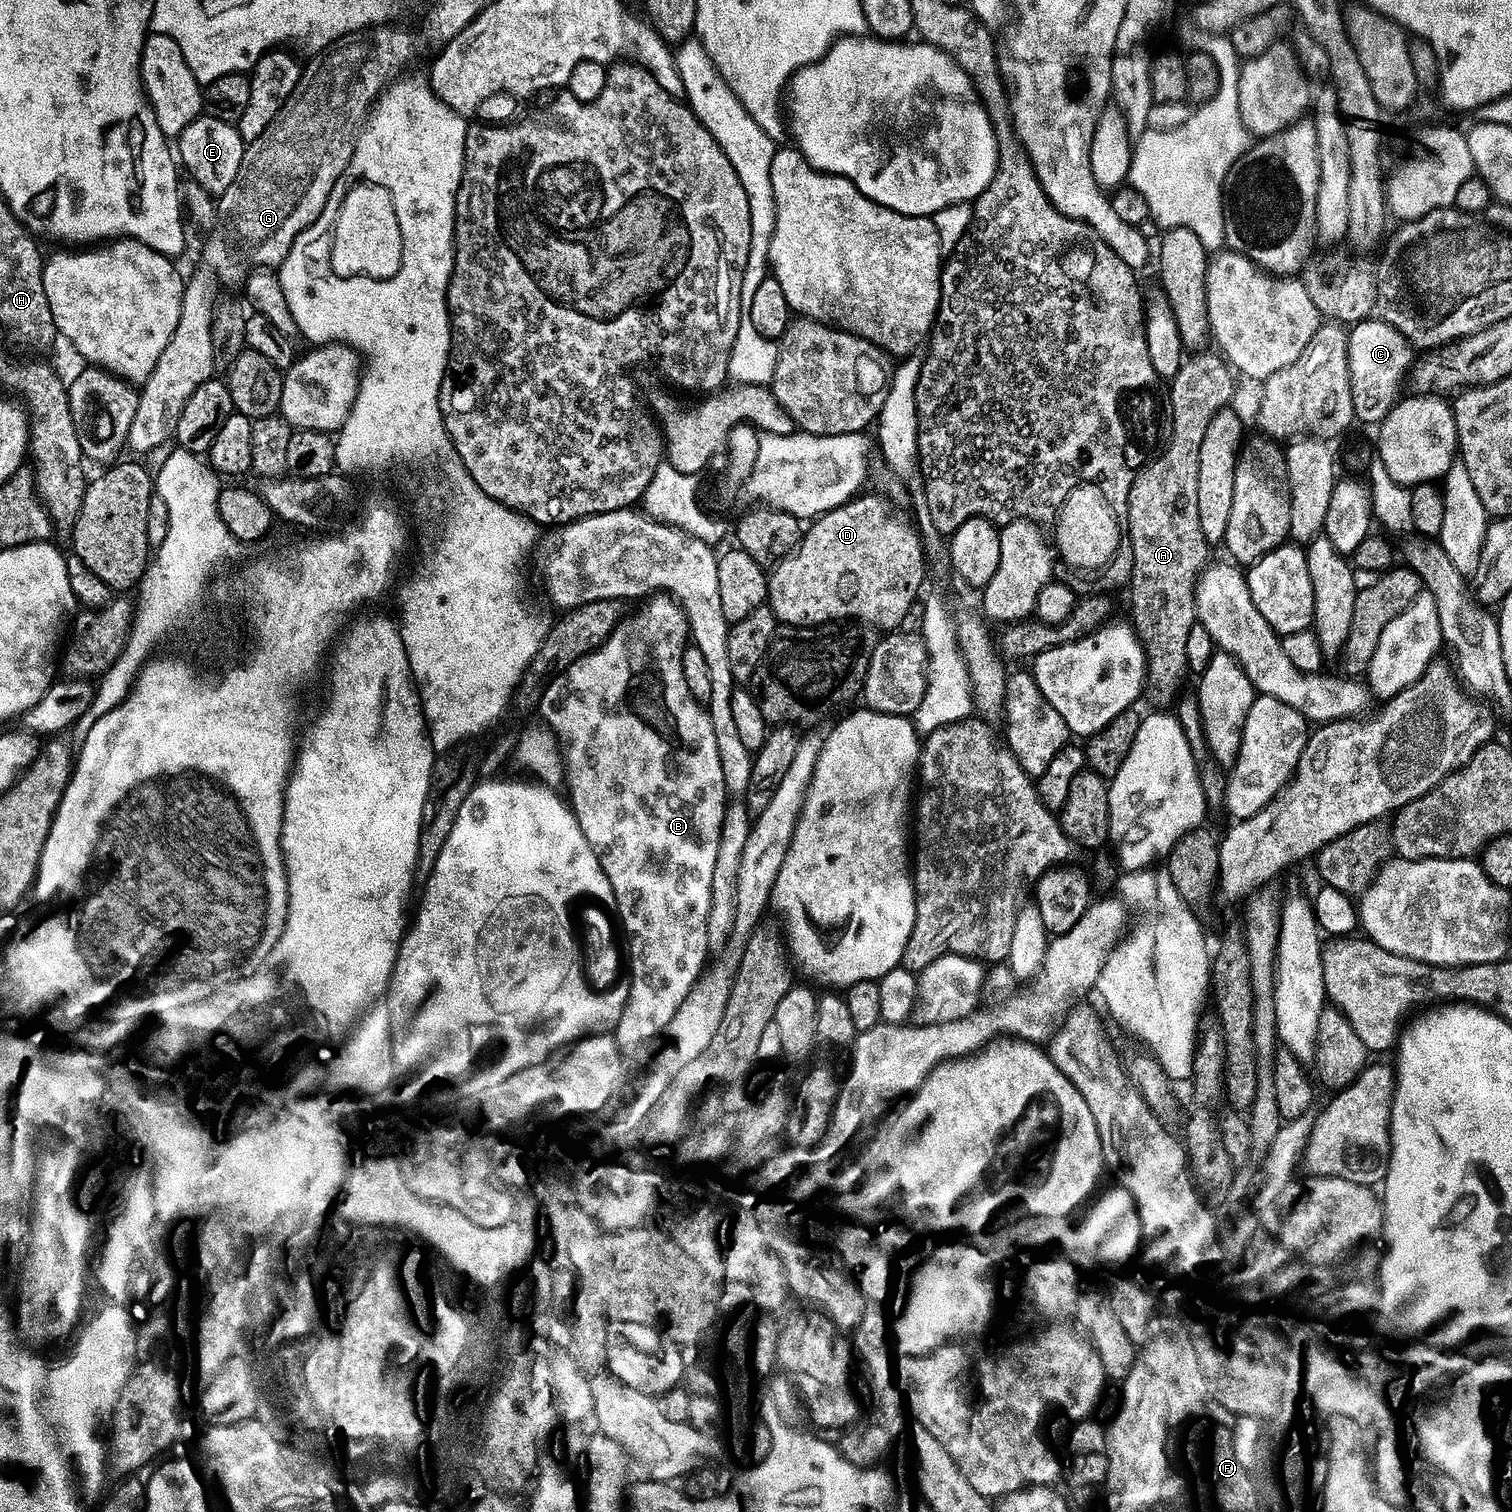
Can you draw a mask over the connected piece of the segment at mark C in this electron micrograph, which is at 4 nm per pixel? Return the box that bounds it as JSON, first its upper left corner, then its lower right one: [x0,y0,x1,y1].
[1348,318,1416,425]

